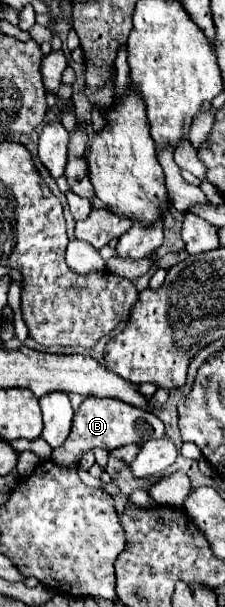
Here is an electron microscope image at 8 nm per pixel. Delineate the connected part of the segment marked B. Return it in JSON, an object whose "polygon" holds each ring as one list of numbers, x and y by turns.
{"polygon":[[86,397,84,403,76,409,74,421,72,421,72,433,68,435,66,443,52,451,52,461,58,465,76,465,80,463,82,453,102,447,106,451,114,451,116,447,138,443,144,445,150,439,158,439,164,435,164,423,146,409,138,409,134,405,118,401,118,399,100,399,100,397]]}

